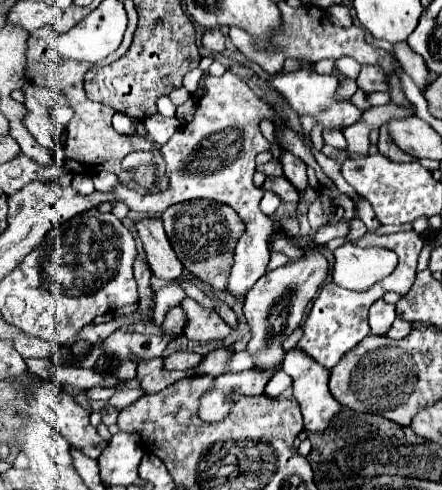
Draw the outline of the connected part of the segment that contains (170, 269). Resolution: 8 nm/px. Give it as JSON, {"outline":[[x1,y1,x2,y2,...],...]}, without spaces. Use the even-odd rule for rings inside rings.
{"outline":[[142,219,136,223,136,231,140,235,148,265,154,273,154,277,164,279,168,283,180,279,184,267,178,261,176,253,170,247,170,241,164,233,160,219]]}

